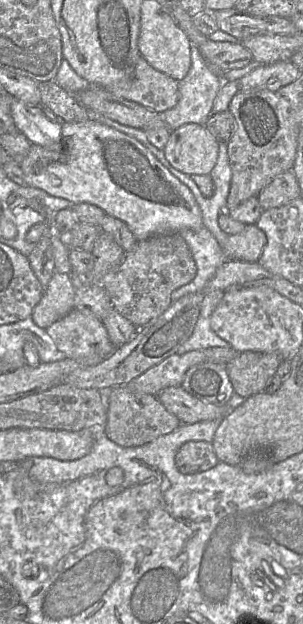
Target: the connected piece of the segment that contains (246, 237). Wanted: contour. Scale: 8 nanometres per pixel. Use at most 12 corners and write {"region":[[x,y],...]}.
{"region":[[255,223],[229,235],[227,260],[257,262],[266,234]]}

